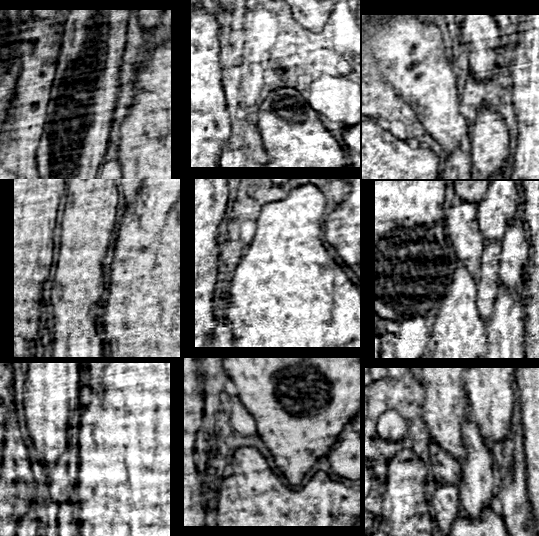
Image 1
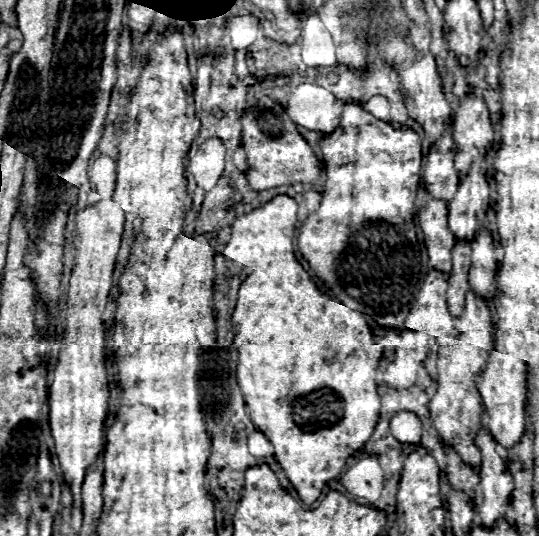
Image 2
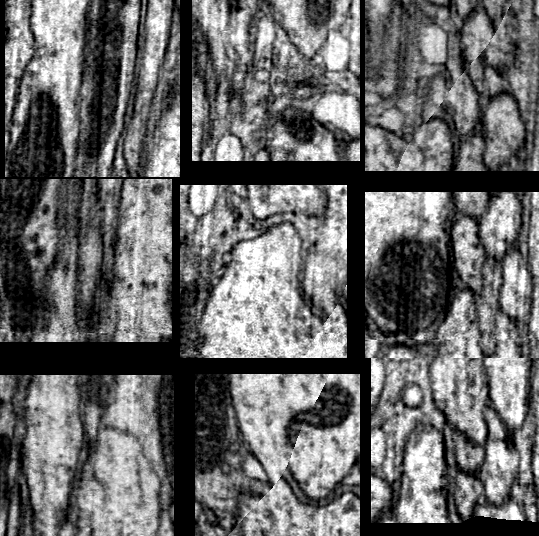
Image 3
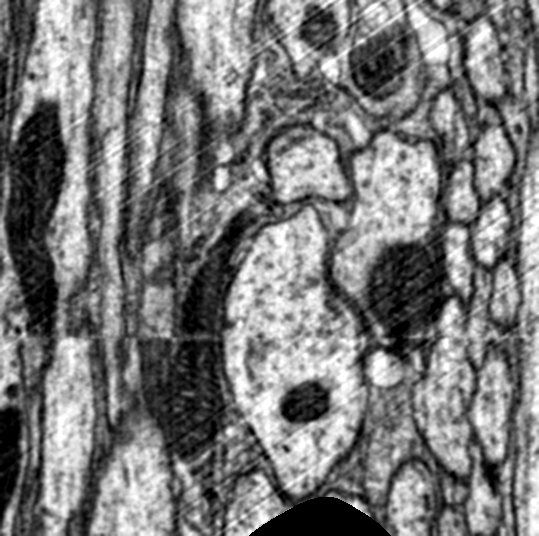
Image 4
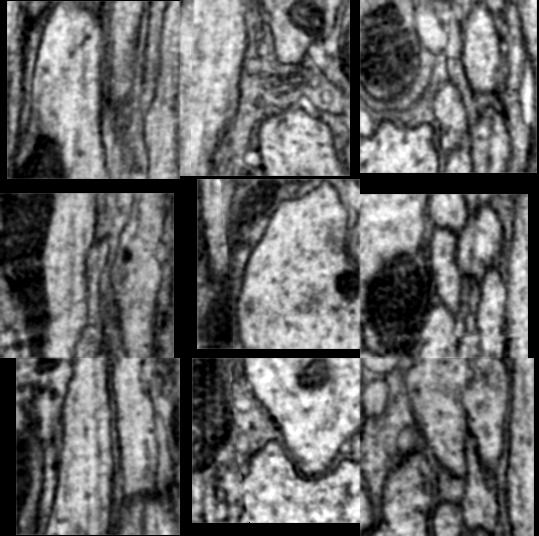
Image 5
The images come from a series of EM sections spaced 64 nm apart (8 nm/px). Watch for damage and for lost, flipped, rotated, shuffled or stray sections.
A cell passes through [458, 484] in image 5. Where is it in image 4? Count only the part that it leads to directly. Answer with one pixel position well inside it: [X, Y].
[455, 492]

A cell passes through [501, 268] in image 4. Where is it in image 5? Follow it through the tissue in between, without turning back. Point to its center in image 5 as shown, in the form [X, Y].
[491, 310]

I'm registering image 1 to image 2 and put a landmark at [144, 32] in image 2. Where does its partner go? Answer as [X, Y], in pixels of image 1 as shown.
[151, 49]

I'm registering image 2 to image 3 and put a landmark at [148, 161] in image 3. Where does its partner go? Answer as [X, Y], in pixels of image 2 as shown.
[135, 145]

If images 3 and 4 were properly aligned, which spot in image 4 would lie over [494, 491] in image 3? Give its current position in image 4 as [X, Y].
[475, 516]

